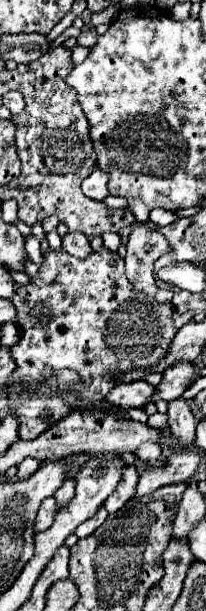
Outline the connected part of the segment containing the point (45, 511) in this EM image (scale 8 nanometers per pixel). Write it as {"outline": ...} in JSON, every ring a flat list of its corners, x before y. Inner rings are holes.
{"outline":[[45,498,39,512,37,512,37,520,35,520,35,530,37,532,45,532,53,520,55,520,55,514,57,514,57,506,55,506,55,500,53,498]]}

